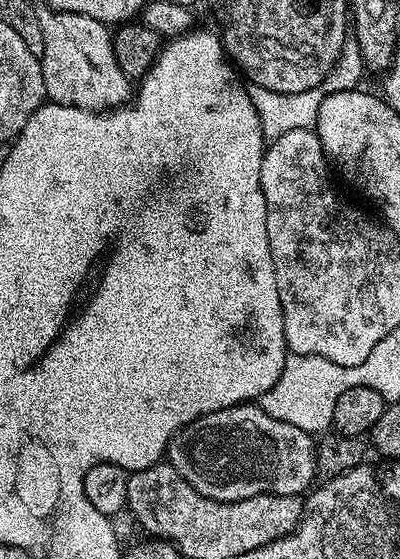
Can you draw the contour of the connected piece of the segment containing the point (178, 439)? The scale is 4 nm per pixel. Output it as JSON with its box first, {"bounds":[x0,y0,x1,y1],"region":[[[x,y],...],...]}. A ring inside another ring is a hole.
{"bounds":[167,404,317,502],"region":[[[242,404],[187,424],[170,440],[167,461],[204,498],[234,502],[260,494],[304,495],[315,482],[317,449],[314,435],[303,428],[267,416],[260,405]]]}

